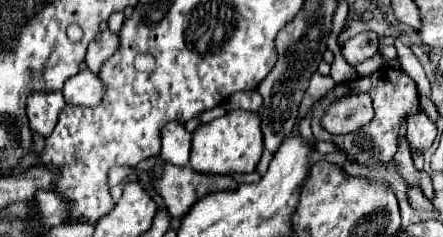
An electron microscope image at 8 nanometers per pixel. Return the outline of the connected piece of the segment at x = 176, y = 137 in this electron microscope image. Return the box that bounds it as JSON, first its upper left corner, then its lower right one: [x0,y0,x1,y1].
[162,122,192,166]

